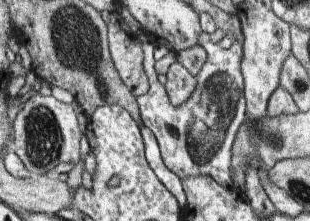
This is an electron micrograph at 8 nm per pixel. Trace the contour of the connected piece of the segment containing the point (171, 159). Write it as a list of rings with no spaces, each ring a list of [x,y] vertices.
[[[202,31],[199,34],[199,44],[207,52],[207,59],[201,71],[197,74],[197,85],[190,98],[180,106],[172,106],[169,101],[165,86],[158,81],[158,73],[154,69],[155,59],[153,50],[155,46],[147,36],[138,37],[143,48],[143,69],[149,80],[149,89],[146,94],[137,97],[141,121],[156,137],[162,160],[168,170],[177,174],[181,180],[188,177],[211,176],[220,186],[232,187],[235,183],[231,177],[231,162],[235,156],[235,145],[239,133],[247,118],[247,106],[245,101],[243,74],[241,73],[241,62],[243,59],[243,45],[236,41],[230,48],[222,48],[220,43],[213,42],[208,33]]]

